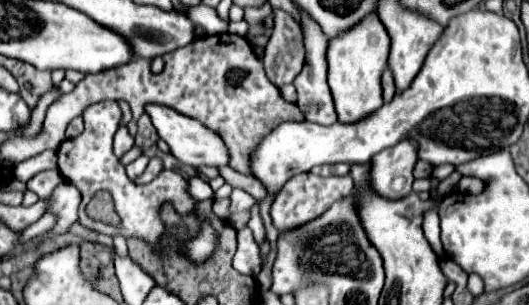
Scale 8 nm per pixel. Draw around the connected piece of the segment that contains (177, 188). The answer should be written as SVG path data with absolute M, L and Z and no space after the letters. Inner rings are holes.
M106 101L106 103L96 103L96 105L90 105L84 113L84 131L74 137L74 139L66 139L60 147L58 147L58 169L62 173L62 177L72 183L80 195L82 195L82 203L80 203L80 209L78 209L78 215L80 215L80 223L92 231L98 231L98 233L104 233L104 235L124 235L126 239L128 237L134 237L134 239L142 239L144 243L148 243L154 251L162 249L164 247L164 239L166 239L166 227L162 223L162 217L160 217L160 211L162 211L162 205L166 201L172 201L174 203L174 209L178 215L186 217L186 215L194 215L196 213L196 205L198 201L188 193L188 181L174 173L174 171L162 171L154 181L152 181L152 187L150 185L134 185L126 171L124 171L124 165L116 159L116 155L112 153L112 139L114 139L114 133L118 131L120 127L120 119L122 119L122 111L118 107L116 101ZM98 191L108 191L114 199L114 207L116 207L116 213L122 221L122 227L116 229L112 225L104 225L104 223L96 223L92 221L86 213L84 213L84 207L88 205L88 201L98 193Z

